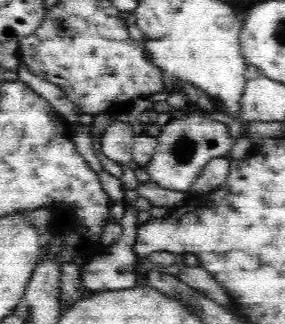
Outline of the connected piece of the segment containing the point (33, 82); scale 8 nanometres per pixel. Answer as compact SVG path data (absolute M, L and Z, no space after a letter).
M22 62L16 71L18 73L18 81L25 82L36 94L44 97L51 104L51 107L58 114L61 114L66 121L78 124L82 113L81 109L68 99L66 93L59 86L33 75L28 70L28 66Z

